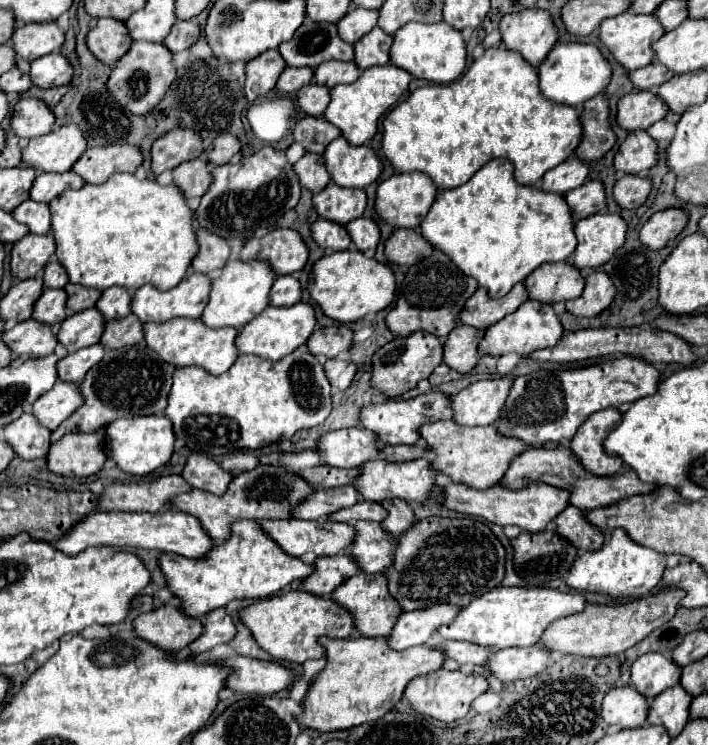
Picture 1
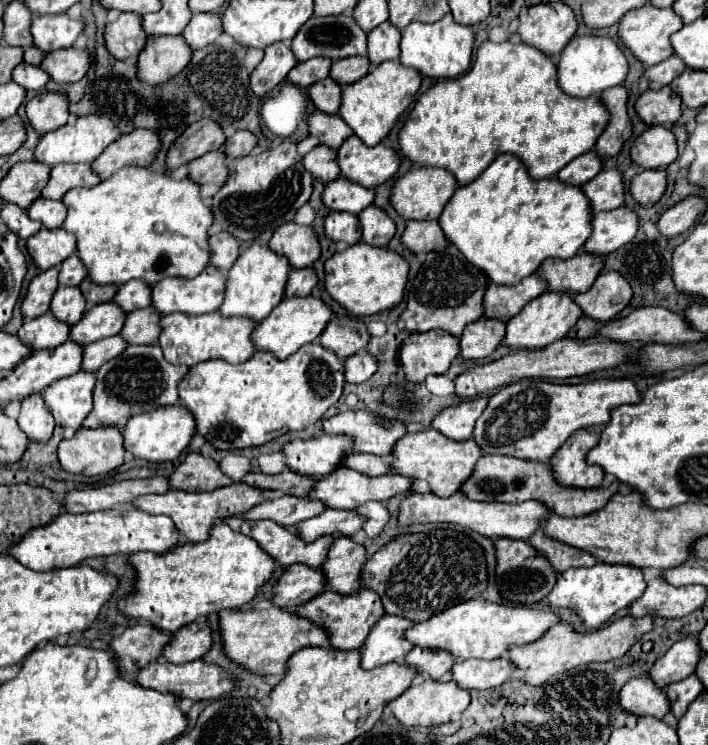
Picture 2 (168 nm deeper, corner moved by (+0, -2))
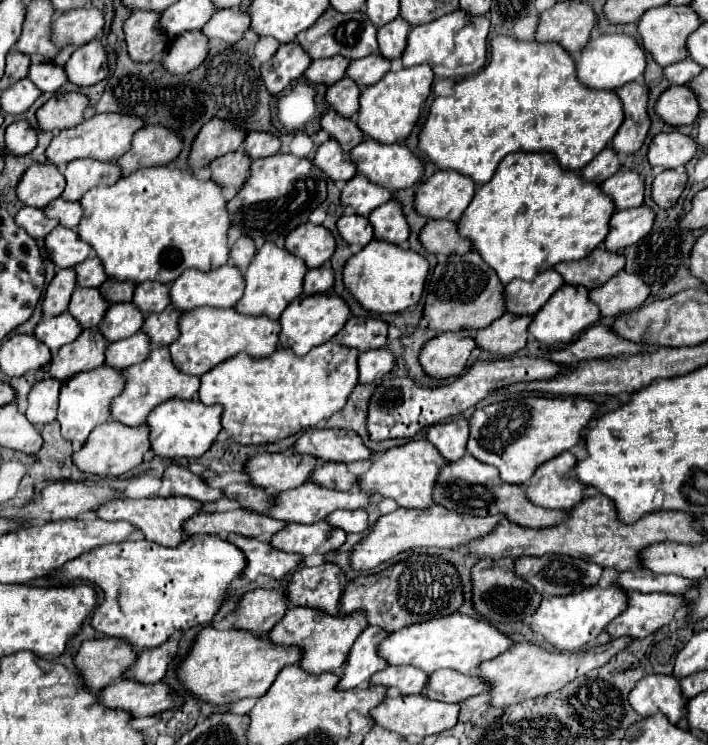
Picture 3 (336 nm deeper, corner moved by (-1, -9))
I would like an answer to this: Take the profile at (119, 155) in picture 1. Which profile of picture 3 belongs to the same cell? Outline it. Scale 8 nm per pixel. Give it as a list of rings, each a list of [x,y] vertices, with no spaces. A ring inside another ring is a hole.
[[[144,126],[134,134],[130,152],[126,152],[124,156],[120,156],[116,160],[116,164],[122,168],[122,176],[136,172],[138,168],[146,168],[146,166],[168,166],[182,150],[182,138],[172,132],[170,128],[164,126]]]

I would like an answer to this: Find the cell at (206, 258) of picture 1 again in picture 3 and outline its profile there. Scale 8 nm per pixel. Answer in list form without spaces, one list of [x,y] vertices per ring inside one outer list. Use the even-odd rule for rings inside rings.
[[[240,236],[230,248],[230,260],[240,272],[246,272],[250,260],[254,258],[254,252],[256,252],[254,242],[250,238],[246,238],[246,236]]]

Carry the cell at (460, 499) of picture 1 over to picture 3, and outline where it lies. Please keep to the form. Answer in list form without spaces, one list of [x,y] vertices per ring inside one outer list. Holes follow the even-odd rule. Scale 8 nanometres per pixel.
[[[440,504],[428,508],[428,510],[406,510],[398,508],[390,514],[384,514],[378,518],[370,534],[356,544],[352,552],[352,566],[358,570],[368,570],[376,568],[380,562],[394,558],[398,552],[410,550],[410,548],[422,548],[422,546],[440,546],[440,548],[460,548],[462,544],[468,544],[470,540],[478,540],[482,536],[488,536],[498,522],[506,516],[466,516],[458,512],[450,512],[442,508]]]

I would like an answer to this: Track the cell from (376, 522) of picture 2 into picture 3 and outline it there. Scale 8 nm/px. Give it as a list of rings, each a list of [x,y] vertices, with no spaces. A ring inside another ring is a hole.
[[[338,510],[326,518],[334,528],[342,528],[344,532],[362,534],[368,530],[368,514],[366,510]]]

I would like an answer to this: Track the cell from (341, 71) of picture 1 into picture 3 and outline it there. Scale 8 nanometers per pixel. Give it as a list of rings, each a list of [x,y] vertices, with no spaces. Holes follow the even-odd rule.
[[[376,54],[376,56],[366,56],[362,60],[352,60],[350,66],[346,68],[346,76],[352,78],[360,88],[364,88],[378,82],[388,72],[388,68],[390,62],[380,54]]]

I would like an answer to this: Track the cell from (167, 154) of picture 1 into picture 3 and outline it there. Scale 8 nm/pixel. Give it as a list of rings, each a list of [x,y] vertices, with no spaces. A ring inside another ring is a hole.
[[[210,120],[210,124],[202,126],[198,136],[194,138],[194,144],[190,148],[188,166],[190,168],[204,168],[212,160],[240,150],[244,142],[246,130],[224,122],[224,120]]]

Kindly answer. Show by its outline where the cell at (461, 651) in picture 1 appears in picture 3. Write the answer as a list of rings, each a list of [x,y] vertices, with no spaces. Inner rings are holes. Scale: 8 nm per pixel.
[[[388,666],[382,672],[376,672],[370,680],[370,684],[382,684],[388,688],[398,688],[400,694],[420,694],[422,688],[426,686],[426,672],[420,668],[410,668],[410,666]]]

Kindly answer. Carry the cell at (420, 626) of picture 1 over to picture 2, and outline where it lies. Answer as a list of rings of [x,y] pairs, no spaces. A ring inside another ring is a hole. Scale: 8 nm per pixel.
[[[383,615],[381,621],[377,621],[367,639],[365,645],[361,647],[361,669],[375,669],[379,665],[393,663],[401,659],[413,645],[407,641],[401,641],[401,633],[409,629],[413,621],[405,621],[403,617],[393,617],[393,615]]]

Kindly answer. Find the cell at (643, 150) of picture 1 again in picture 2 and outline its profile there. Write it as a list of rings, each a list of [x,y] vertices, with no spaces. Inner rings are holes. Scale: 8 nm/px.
[[[663,125],[649,127],[631,147],[633,163],[645,169],[667,169],[677,159],[677,137]]]

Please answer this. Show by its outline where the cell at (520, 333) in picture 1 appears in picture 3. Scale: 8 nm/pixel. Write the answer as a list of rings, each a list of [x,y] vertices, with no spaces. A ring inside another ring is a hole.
[[[564,284],[562,288],[558,288],[546,302],[546,306],[542,306],[538,310],[538,314],[534,316],[534,320],[530,322],[528,334],[532,334],[542,346],[566,346],[570,344],[582,330],[586,330],[588,326],[592,326],[594,322],[598,322],[600,312],[598,308],[588,300],[588,290],[580,288],[580,286],[568,286]]]

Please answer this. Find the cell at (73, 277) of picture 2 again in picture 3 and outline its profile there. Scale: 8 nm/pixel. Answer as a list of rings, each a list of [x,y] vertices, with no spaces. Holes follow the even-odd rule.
[[[90,256],[84,262],[76,264],[74,270],[76,270],[76,282],[78,282],[78,286],[98,288],[106,280],[102,264],[100,264],[100,260],[96,260],[96,256]]]

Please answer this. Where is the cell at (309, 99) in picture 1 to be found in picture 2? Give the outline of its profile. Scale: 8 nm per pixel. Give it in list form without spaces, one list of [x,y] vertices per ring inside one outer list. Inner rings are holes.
[[[331,77],[321,79],[321,81],[317,81],[315,85],[309,87],[311,101],[315,103],[315,107],[319,111],[325,111],[325,113],[339,113],[339,109],[341,109],[341,95],[343,95],[341,85],[333,83]]]

